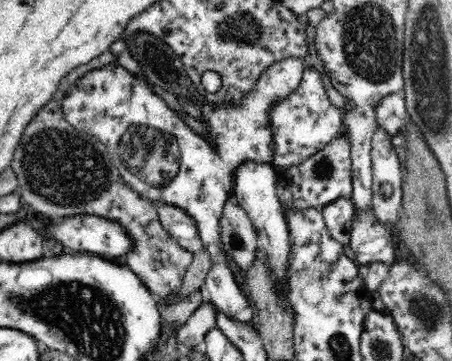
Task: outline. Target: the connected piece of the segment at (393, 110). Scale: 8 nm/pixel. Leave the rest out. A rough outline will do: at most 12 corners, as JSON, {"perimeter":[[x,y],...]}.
{"perimeter":[[397,93],[377,105],[377,123],[397,136],[410,120]]}

